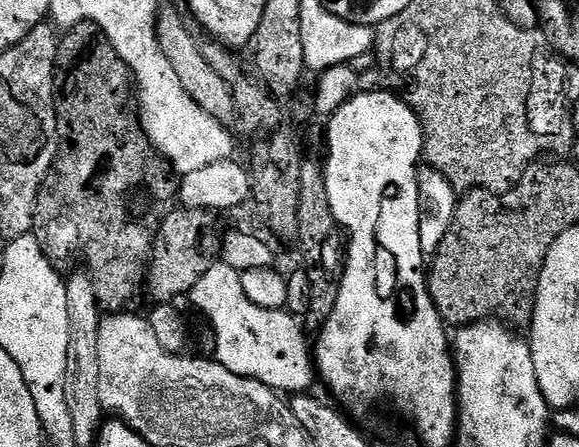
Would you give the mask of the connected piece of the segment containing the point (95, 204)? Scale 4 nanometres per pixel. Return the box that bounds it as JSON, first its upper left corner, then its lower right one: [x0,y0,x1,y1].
[33,22,179,312]

